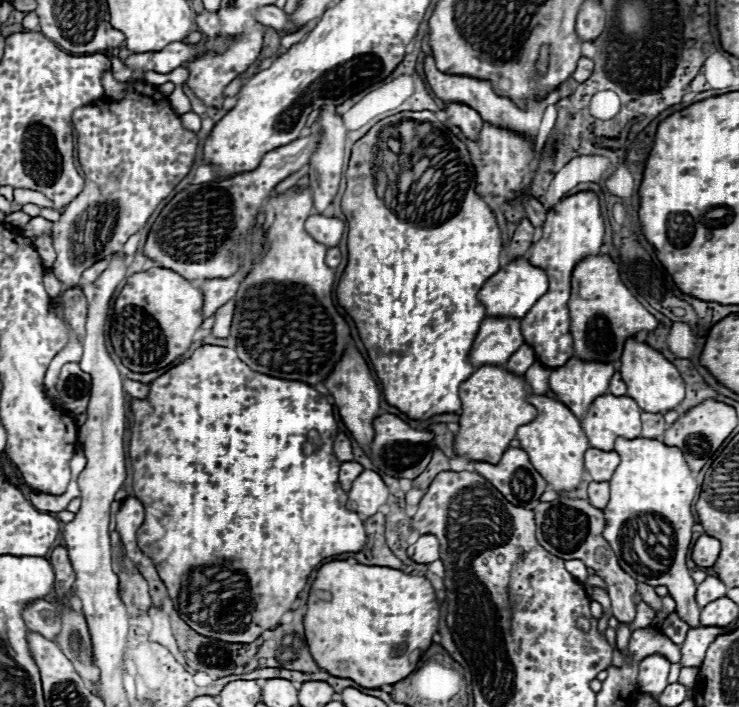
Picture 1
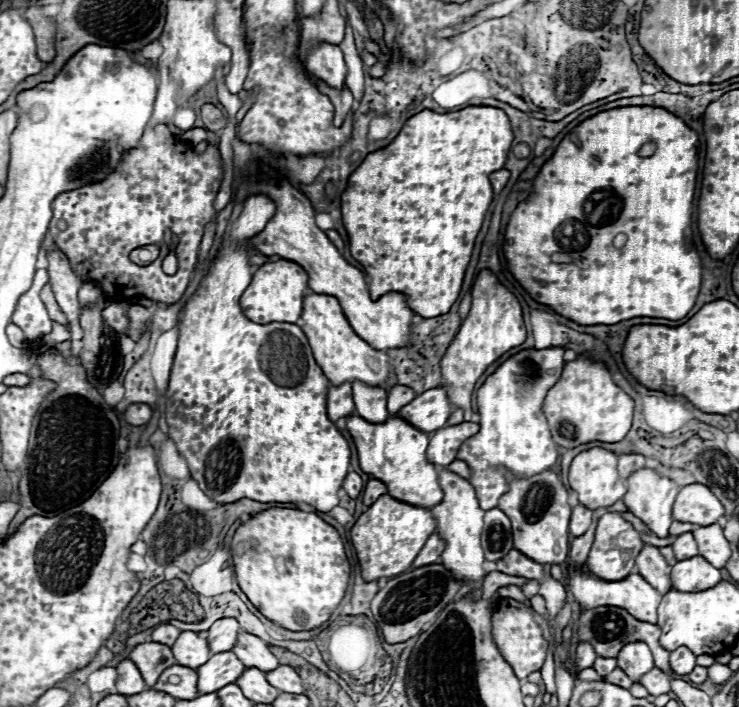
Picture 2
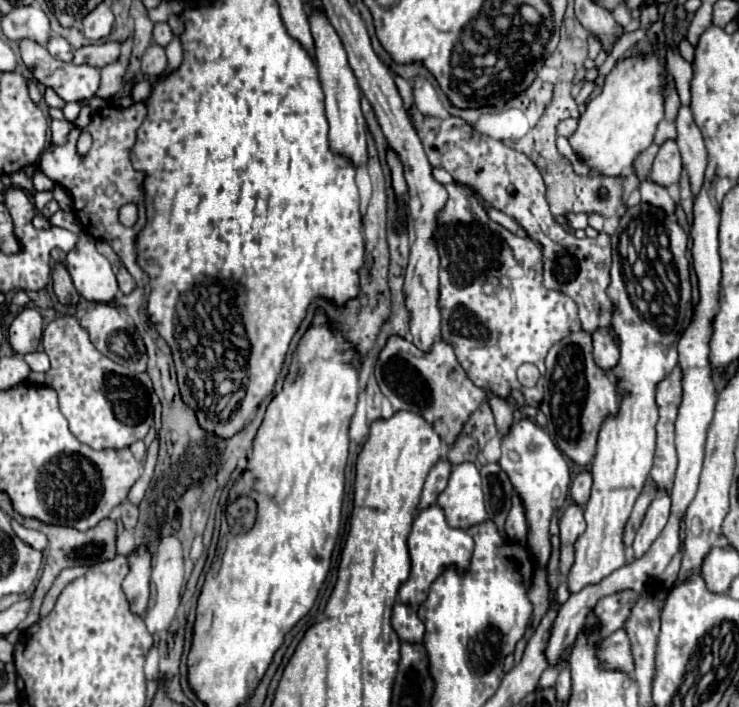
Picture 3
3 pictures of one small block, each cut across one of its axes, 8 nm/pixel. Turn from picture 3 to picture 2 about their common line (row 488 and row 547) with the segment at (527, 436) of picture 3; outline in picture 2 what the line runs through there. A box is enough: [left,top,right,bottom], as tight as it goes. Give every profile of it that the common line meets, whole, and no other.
[498,470,570,564]

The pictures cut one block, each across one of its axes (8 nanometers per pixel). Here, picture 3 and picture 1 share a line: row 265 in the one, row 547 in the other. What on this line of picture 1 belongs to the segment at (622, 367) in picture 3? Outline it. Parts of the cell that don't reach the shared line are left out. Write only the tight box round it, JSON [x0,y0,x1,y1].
[604,438,700,628]

